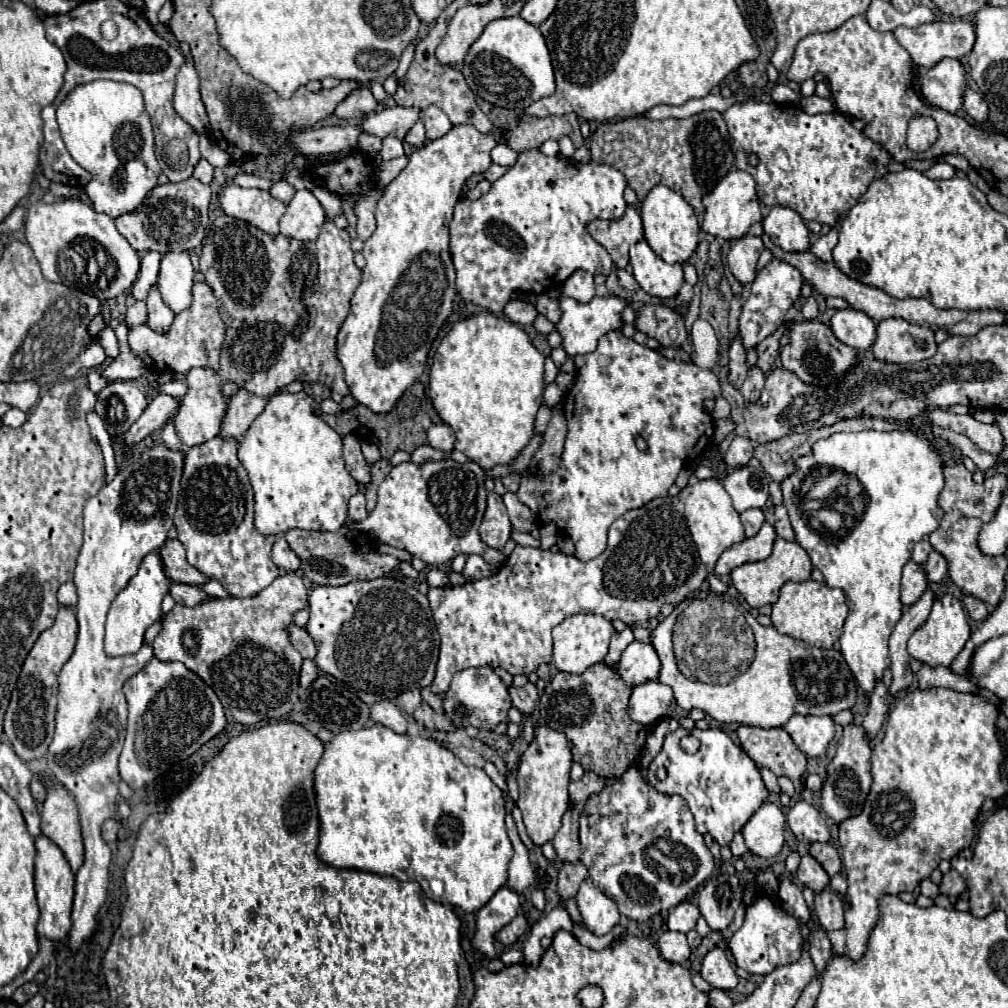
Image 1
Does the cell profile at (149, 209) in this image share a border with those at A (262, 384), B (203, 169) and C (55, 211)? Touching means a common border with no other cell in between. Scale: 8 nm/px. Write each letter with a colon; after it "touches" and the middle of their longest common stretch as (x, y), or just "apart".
A: touches (205, 232)
B: touches (199, 181)
C: touches (125, 238)

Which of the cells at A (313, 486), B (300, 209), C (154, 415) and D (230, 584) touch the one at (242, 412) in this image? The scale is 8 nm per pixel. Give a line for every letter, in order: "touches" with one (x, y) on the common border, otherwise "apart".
A: touches (252, 421)
B: apart
C: apart
D: touches (228, 438)

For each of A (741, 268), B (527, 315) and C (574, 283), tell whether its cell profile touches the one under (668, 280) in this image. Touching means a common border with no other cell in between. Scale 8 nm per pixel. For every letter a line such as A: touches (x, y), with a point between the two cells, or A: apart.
A: apart
B: apart
C: apart

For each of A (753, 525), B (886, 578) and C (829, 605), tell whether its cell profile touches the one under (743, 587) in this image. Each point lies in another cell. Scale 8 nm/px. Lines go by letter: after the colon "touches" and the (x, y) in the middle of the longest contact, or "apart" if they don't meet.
A: apart
B: touches (806, 553)
C: touches (787, 582)

